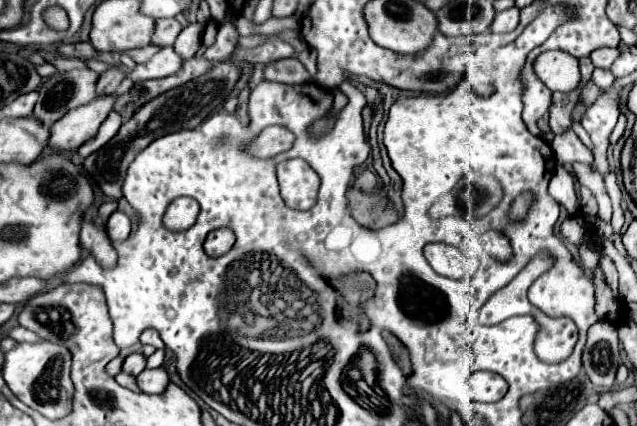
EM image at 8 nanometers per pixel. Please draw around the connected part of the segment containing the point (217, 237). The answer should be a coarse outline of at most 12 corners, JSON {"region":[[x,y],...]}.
{"region":[[229,228],[207,234],[205,252],[221,256],[231,250],[235,234]]}

